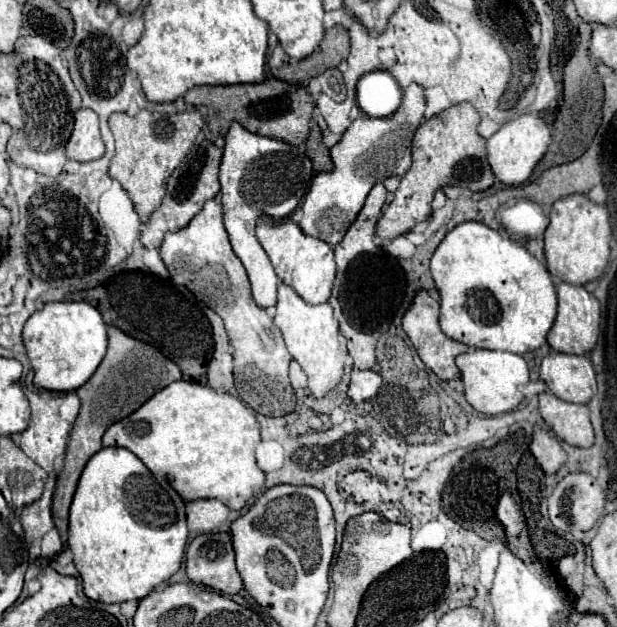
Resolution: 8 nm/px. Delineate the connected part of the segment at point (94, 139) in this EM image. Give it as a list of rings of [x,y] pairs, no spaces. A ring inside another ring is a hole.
[[[92,109],[76,111],[76,125],[66,145],[66,155],[74,161],[94,161],[104,155],[100,139],[100,117]]]

